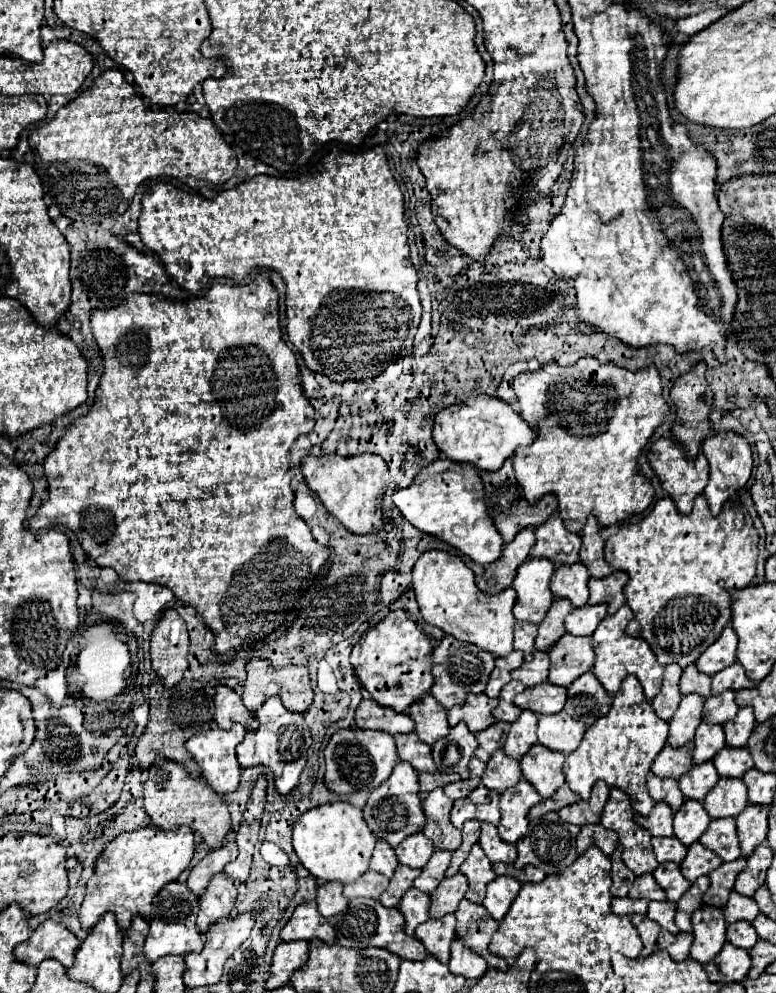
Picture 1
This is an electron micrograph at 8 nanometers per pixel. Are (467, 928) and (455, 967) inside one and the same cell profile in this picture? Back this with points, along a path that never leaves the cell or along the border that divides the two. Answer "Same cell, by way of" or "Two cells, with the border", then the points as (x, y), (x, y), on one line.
Two cells, with the border (456, 939), (462, 941), (465, 948), (484, 958), (487, 961), (488, 967)

